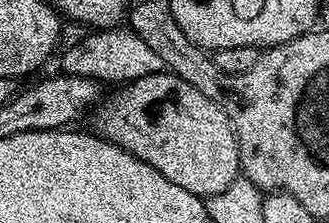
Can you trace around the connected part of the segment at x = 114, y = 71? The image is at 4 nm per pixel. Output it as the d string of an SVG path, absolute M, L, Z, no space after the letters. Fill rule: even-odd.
M75 20L65 21L58 36L57 49L64 54L60 60L61 71L67 76L88 77L101 83L130 83L136 78L165 71L161 57L149 49L148 44L130 29L115 26L90 32L87 25Z

